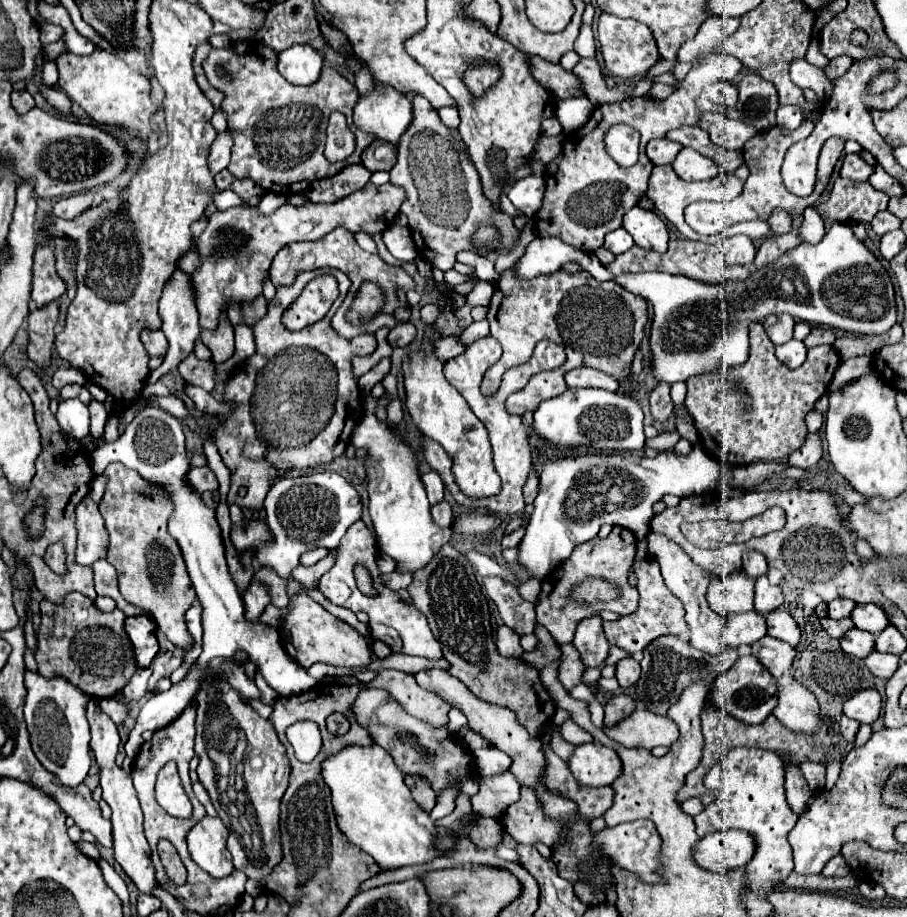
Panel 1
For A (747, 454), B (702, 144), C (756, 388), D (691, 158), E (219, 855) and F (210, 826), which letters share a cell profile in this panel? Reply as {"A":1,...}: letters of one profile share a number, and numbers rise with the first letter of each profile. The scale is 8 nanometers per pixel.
{"A":1,"B":2,"C":1,"D":3,"E":4,"F":4}

